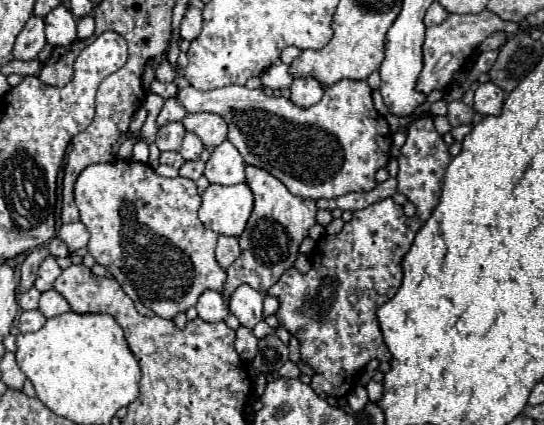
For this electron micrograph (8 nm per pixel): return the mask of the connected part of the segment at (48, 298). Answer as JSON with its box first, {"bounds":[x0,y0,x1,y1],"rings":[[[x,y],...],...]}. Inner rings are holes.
{"bounds":[39,290,69,318],"rings":[[[49,290],[49,292],[43,292],[41,294],[41,300],[39,300],[39,312],[45,316],[45,318],[53,318],[53,316],[61,316],[65,312],[69,312],[69,304],[67,300],[55,292],[55,290]]]}

